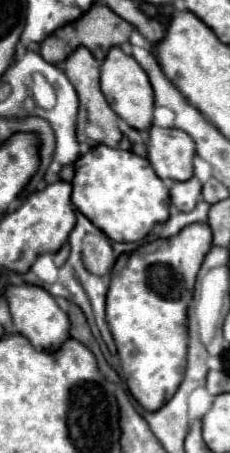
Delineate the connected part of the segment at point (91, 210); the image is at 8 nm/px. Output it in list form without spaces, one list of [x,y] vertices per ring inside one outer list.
[[[105,144],[91,148],[77,158],[71,184],[75,208],[113,242],[139,242],[171,216],[171,198],[167,198],[169,186],[153,172],[147,158],[137,156],[131,150],[119,150]]]

